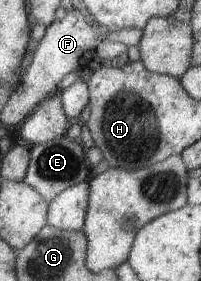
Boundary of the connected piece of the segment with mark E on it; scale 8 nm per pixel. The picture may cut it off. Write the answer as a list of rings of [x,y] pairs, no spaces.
[[[66,135],[34,144],[29,150],[29,164],[23,182],[32,186],[34,191],[46,203],[52,201],[58,193],[71,185],[83,182],[90,170],[90,165],[85,158],[85,149],[77,139],[70,141]]]

